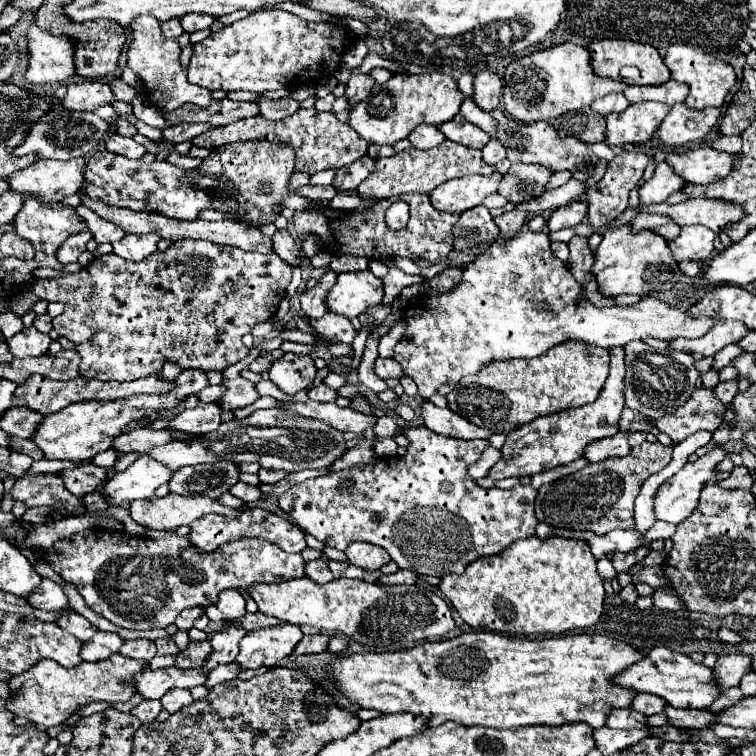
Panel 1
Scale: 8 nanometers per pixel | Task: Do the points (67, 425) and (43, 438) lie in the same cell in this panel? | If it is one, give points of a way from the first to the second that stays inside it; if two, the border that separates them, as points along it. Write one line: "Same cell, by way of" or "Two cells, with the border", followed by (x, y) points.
Same cell, by way of (54, 435)

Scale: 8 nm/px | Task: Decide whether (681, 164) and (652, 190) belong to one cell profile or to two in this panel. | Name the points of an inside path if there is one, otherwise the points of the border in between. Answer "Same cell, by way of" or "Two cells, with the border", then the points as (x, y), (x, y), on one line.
Two cells, with the border (664, 162), (667, 163), (668, 168), (673, 173), (676, 173), (676, 176), (684, 184)

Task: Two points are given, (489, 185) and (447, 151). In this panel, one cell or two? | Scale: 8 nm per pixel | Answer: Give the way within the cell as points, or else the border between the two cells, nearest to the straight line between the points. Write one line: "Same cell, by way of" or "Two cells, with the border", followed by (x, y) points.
Two cells, with the border (428, 194), (441, 185), (441, 183), (446, 183), (451, 179), (476, 174), (489, 176), (496, 172)

